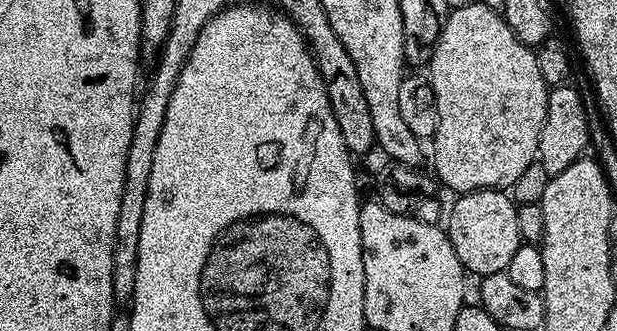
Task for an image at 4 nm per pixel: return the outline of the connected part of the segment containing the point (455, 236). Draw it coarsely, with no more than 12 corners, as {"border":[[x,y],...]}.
{"border":[[503,189],[459,195],[446,229],[465,271],[505,273],[522,244]]}

